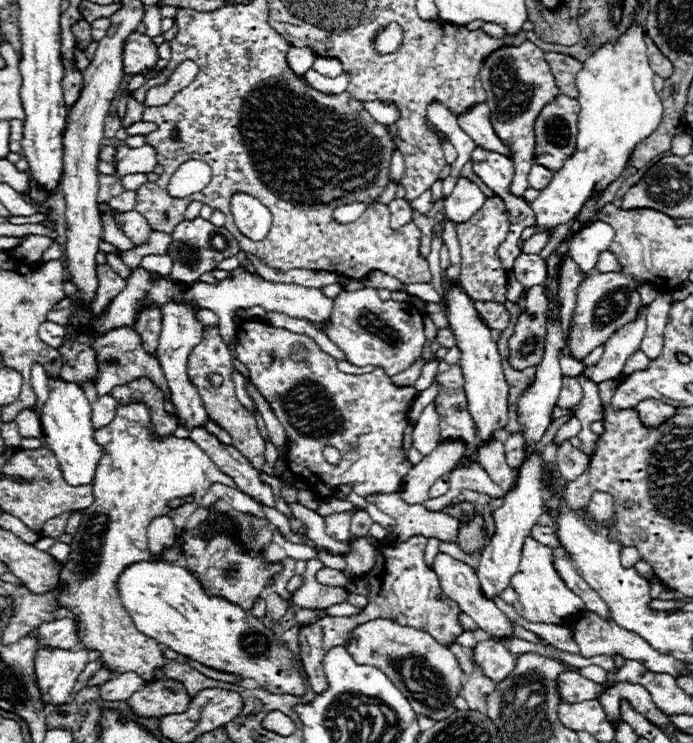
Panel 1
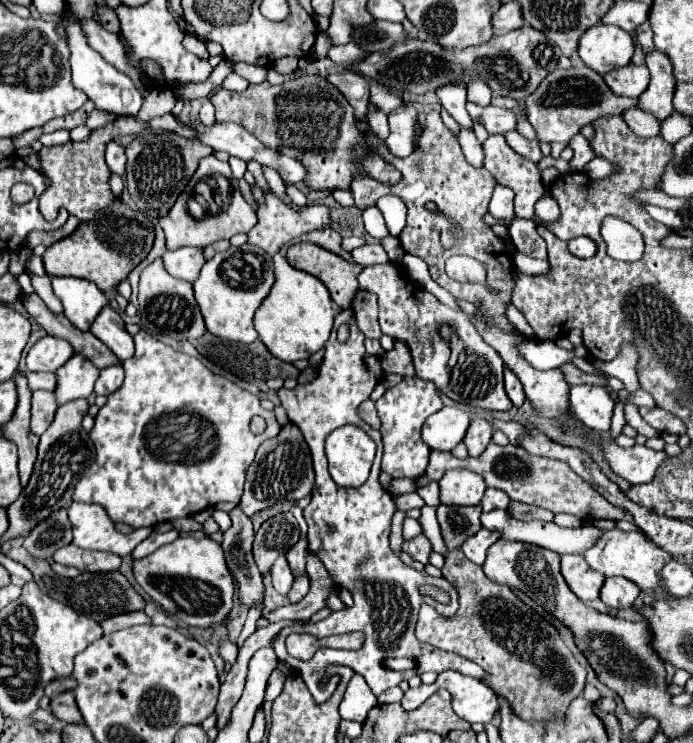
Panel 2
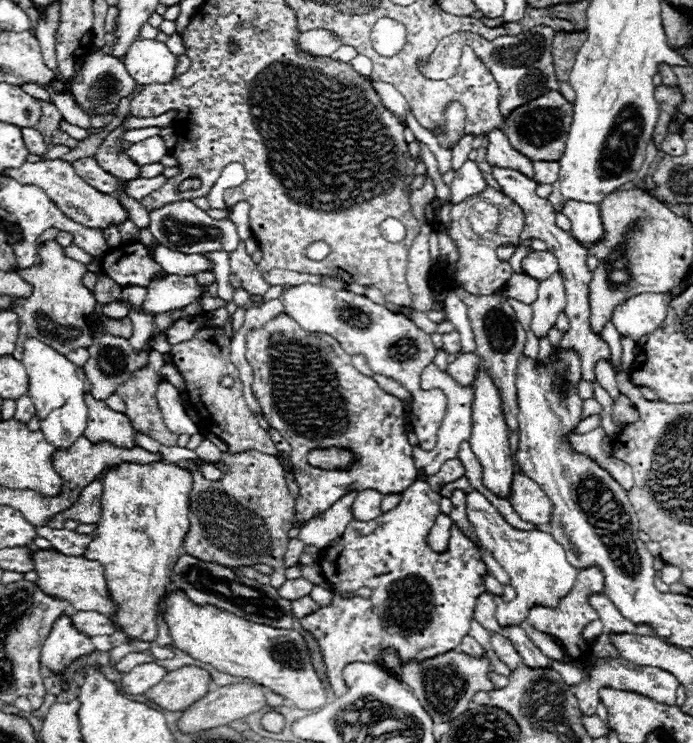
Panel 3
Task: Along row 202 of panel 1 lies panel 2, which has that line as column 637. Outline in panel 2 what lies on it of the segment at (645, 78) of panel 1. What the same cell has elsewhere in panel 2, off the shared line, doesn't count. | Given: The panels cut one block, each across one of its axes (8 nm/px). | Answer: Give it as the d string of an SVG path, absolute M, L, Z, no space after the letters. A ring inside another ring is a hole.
M618 528L602 532L602 536L582 556L586 558L590 568L598 570L604 576L624 576L636 582L642 590L654 590L654 592L658 592L660 586L658 572L662 564L670 560L670 556L666 556L666 552L662 552L662 548L652 544L642 532L622 532Z

